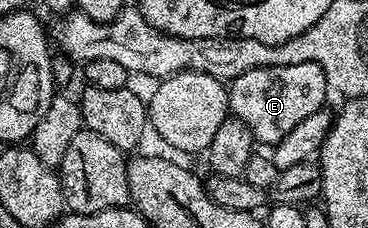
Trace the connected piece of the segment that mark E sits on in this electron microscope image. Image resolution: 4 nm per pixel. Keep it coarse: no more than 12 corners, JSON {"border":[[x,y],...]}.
{"border":[[314,62],[248,70],[228,110],[275,146],[330,96]]}

